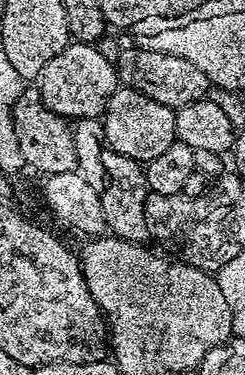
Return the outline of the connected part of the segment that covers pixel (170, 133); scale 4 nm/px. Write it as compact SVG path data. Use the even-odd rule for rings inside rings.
M117 87L116 93L112 95L106 106L102 119L105 145L113 148L118 154L126 154L126 158L137 162L158 158L177 141L175 111L133 88Z

